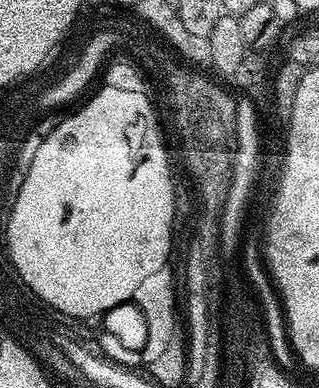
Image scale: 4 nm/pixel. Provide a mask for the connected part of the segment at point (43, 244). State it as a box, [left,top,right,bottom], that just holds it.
[19,92,175,312]

